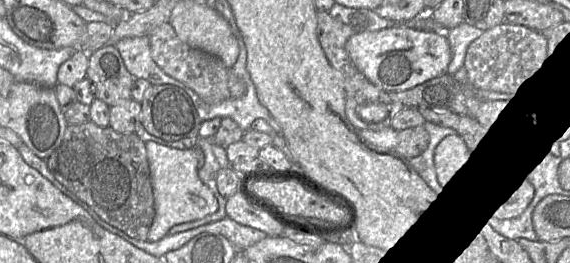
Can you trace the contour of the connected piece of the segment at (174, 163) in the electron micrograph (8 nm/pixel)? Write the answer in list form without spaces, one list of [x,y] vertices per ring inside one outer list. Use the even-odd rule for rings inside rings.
[[[151,141],[145,143],[145,148],[155,207],[147,241],[159,241],[175,225],[202,219],[217,211],[218,202],[213,192],[198,176],[200,155],[195,153],[195,148],[177,150]]]

